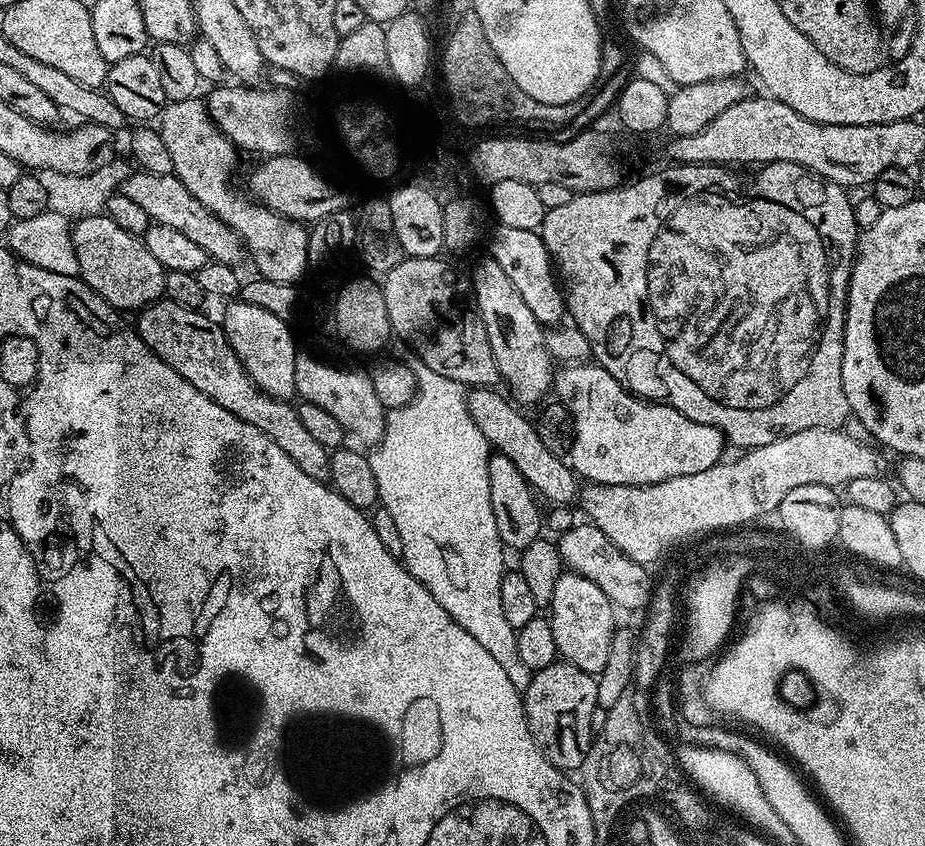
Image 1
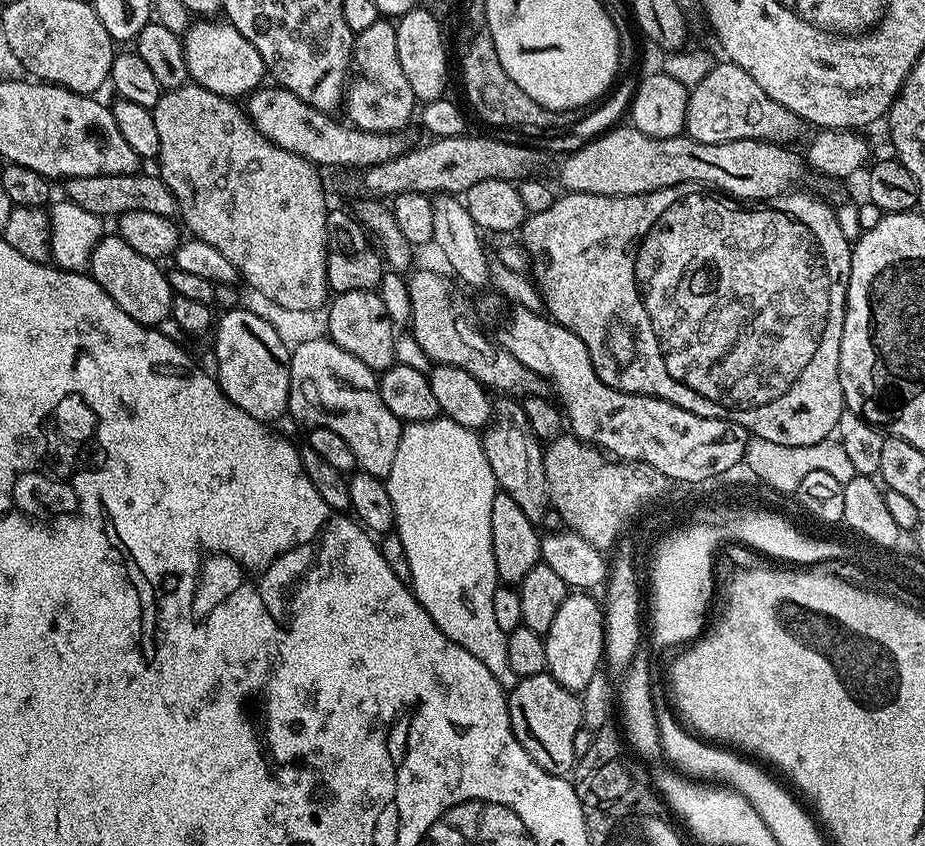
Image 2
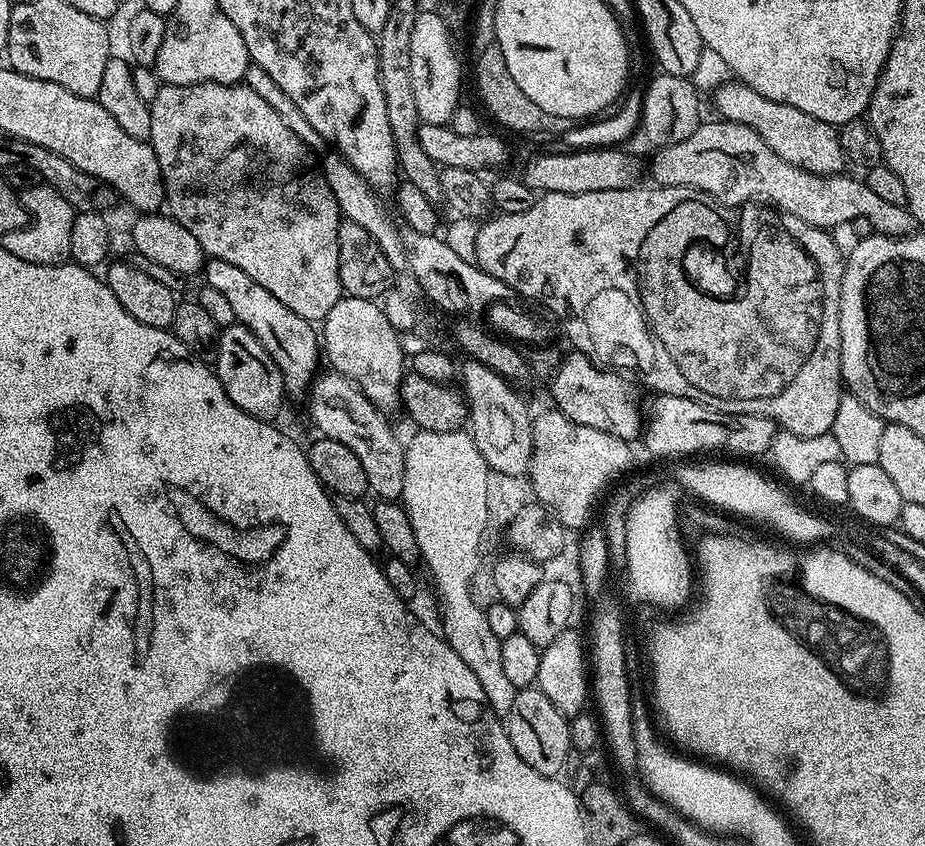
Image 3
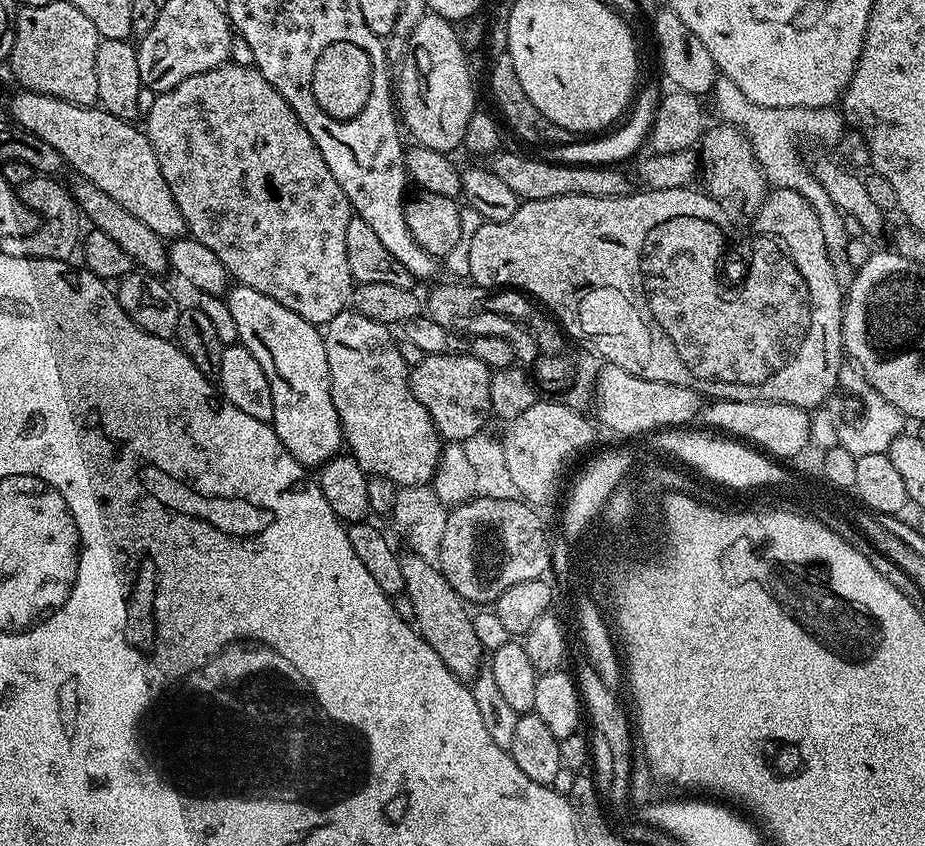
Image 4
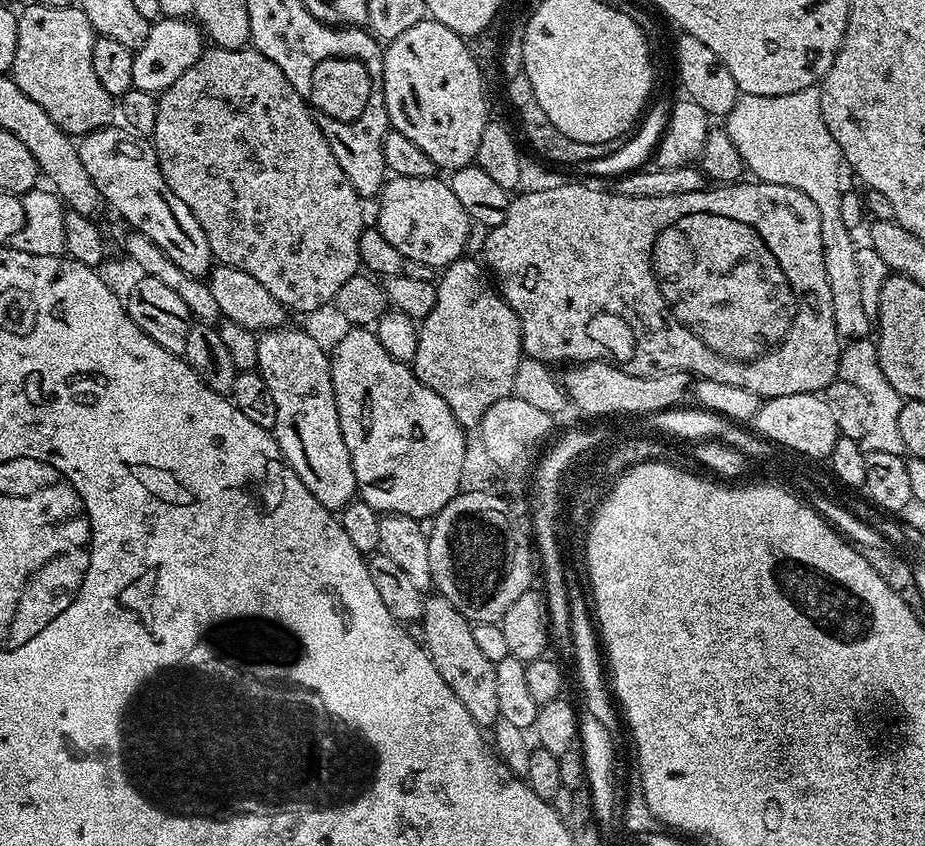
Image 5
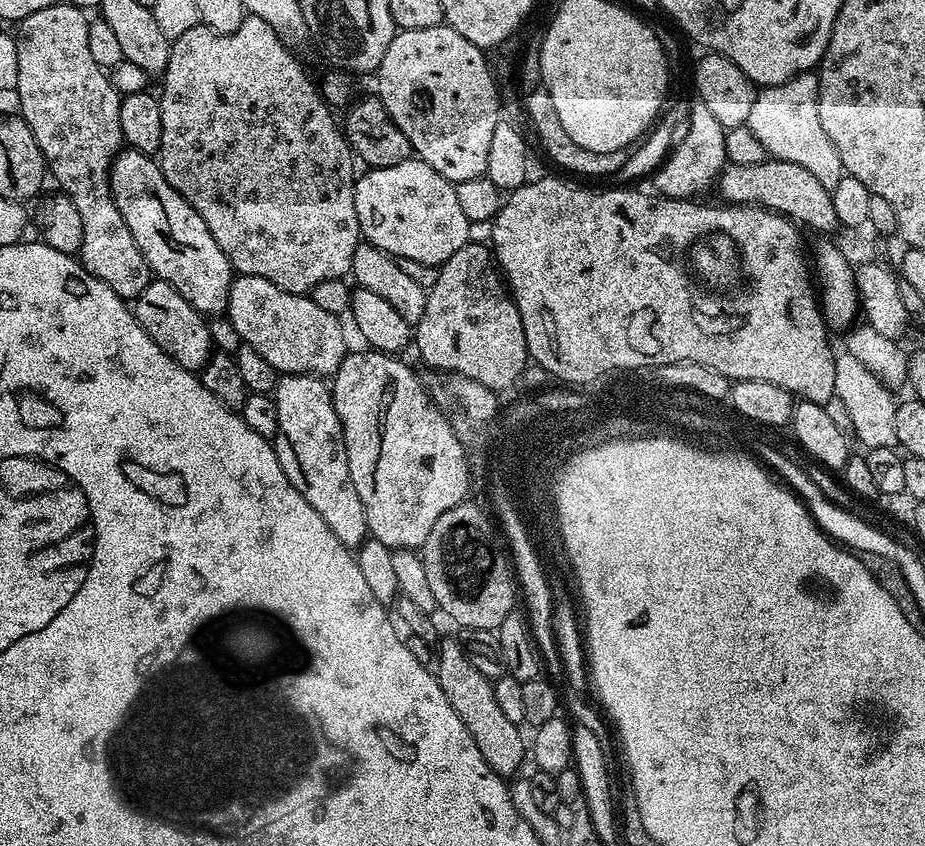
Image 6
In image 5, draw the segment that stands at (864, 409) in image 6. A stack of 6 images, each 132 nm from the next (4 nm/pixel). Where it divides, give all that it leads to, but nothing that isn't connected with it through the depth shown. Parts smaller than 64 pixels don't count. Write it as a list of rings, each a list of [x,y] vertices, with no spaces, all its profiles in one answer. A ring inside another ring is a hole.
[[[852,338],[841,347],[839,379],[858,386],[862,393],[866,394],[873,406],[874,422],[867,431],[862,441],[865,452],[877,452],[878,454],[905,455],[902,433],[898,430],[898,414],[902,410],[904,400],[896,393],[894,386],[886,382],[886,374],[882,374],[882,366],[878,358],[875,339]]]

